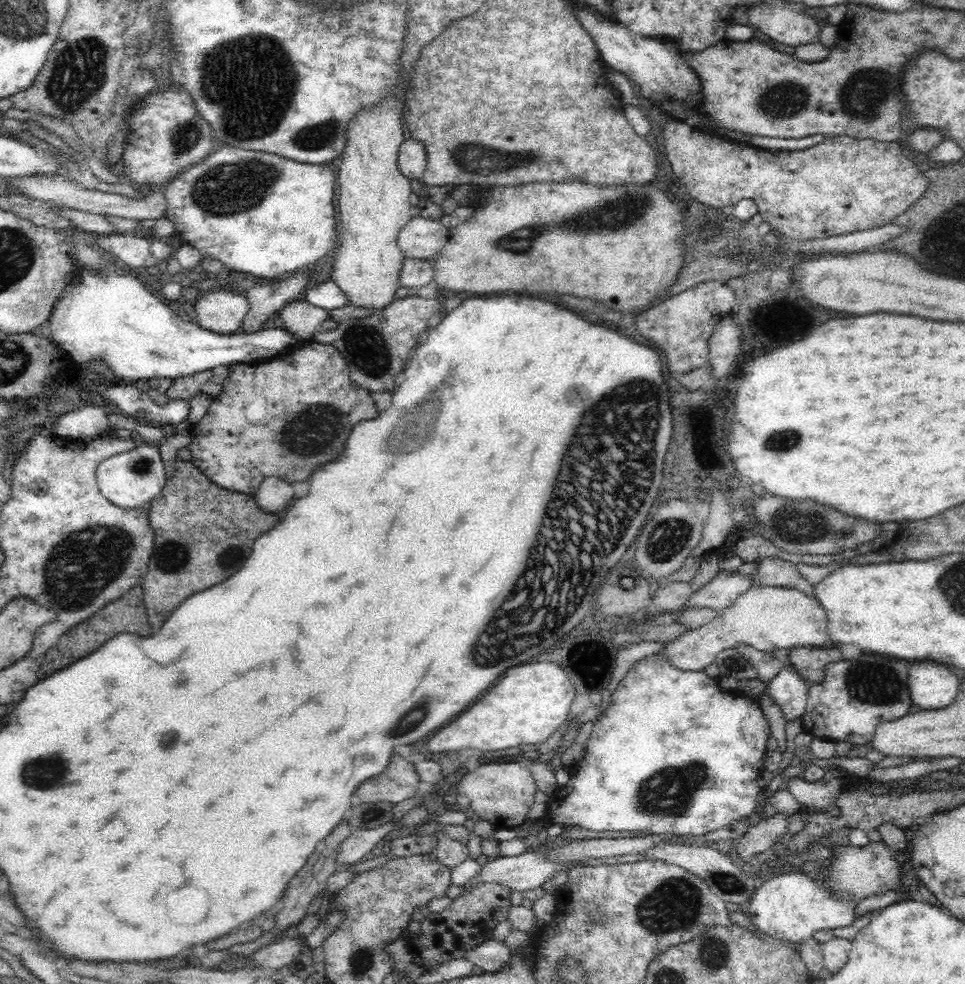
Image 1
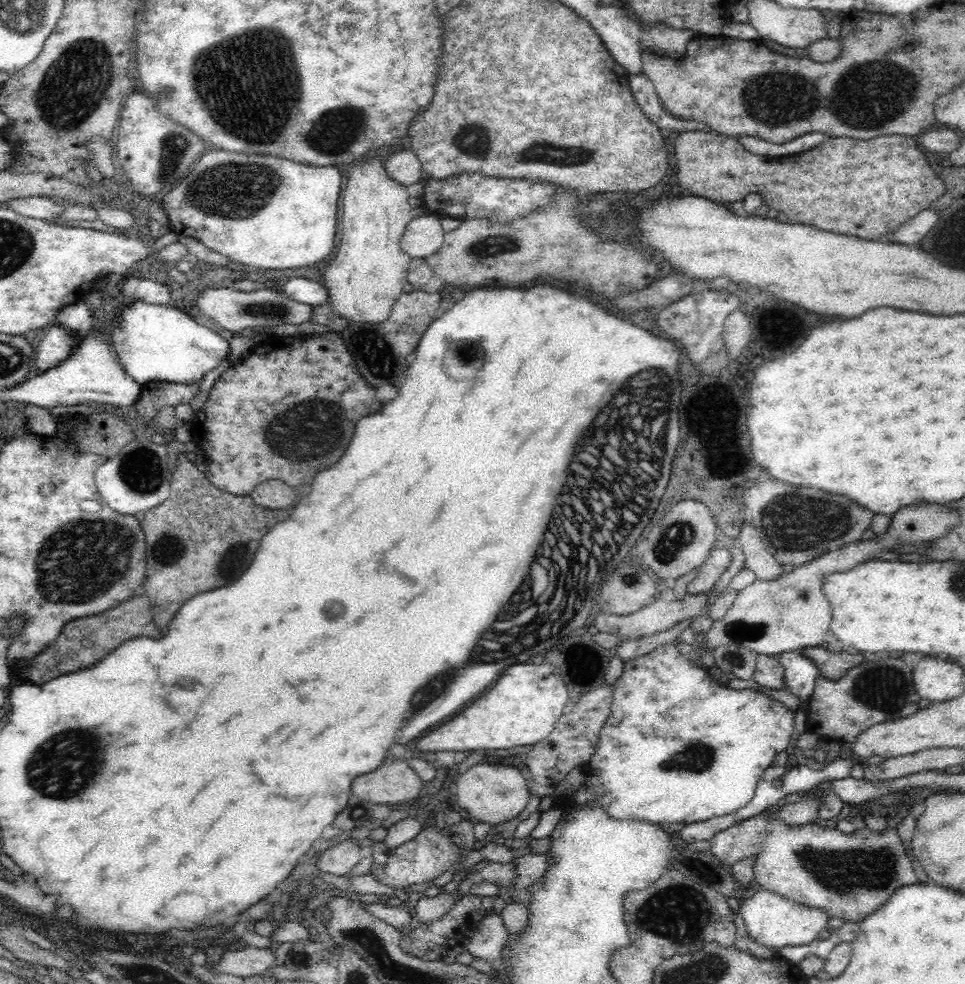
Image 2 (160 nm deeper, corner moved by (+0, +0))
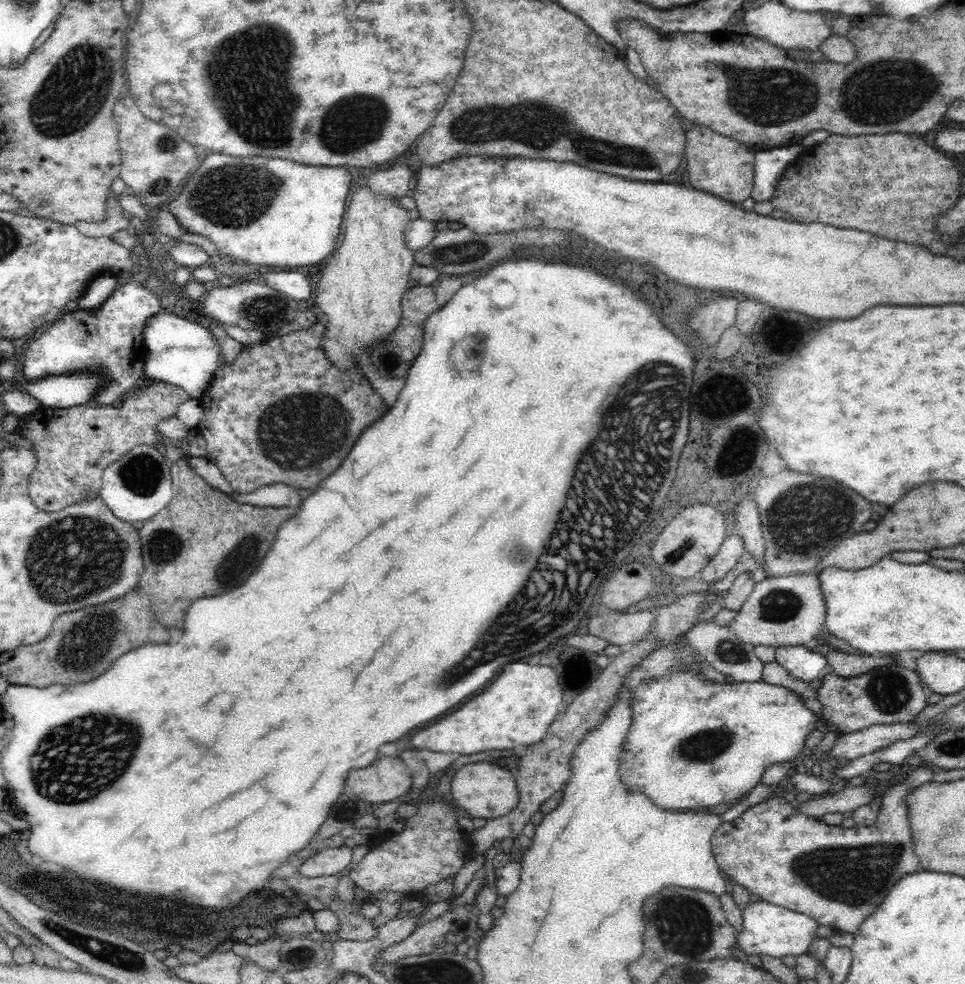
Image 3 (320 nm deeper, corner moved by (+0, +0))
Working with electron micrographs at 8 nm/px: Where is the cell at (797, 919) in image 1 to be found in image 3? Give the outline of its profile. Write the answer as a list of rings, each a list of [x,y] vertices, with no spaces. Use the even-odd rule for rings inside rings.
[[[766,901],[751,903],[743,912],[743,928],[736,931],[736,947],[749,956],[763,955],[783,959],[807,954],[812,940],[816,937],[819,924],[807,915],[775,906]]]

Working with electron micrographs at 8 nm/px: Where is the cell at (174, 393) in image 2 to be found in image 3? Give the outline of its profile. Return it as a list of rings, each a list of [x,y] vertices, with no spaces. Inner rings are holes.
[[[143,380],[132,387],[128,398],[120,404],[120,408],[102,406],[102,408],[90,408],[86,404],[79,406],[52,409],[41,407],[34,410],[27,418],[12,419],[14,434],[20,435],[30,443],[29,451],[35,453],[37,464],[29,480],[29,497],[40,510],[56,512],[64,507],[88,501],[92,494],[100,495],[102,476],[104,470],[117,462],[121,455],[134,450],[136,446],[156,445],[162,440],[158,428],[162,420],[176,418],[180,404],[189,400],[188,394],[180,387],[156,380]]]

